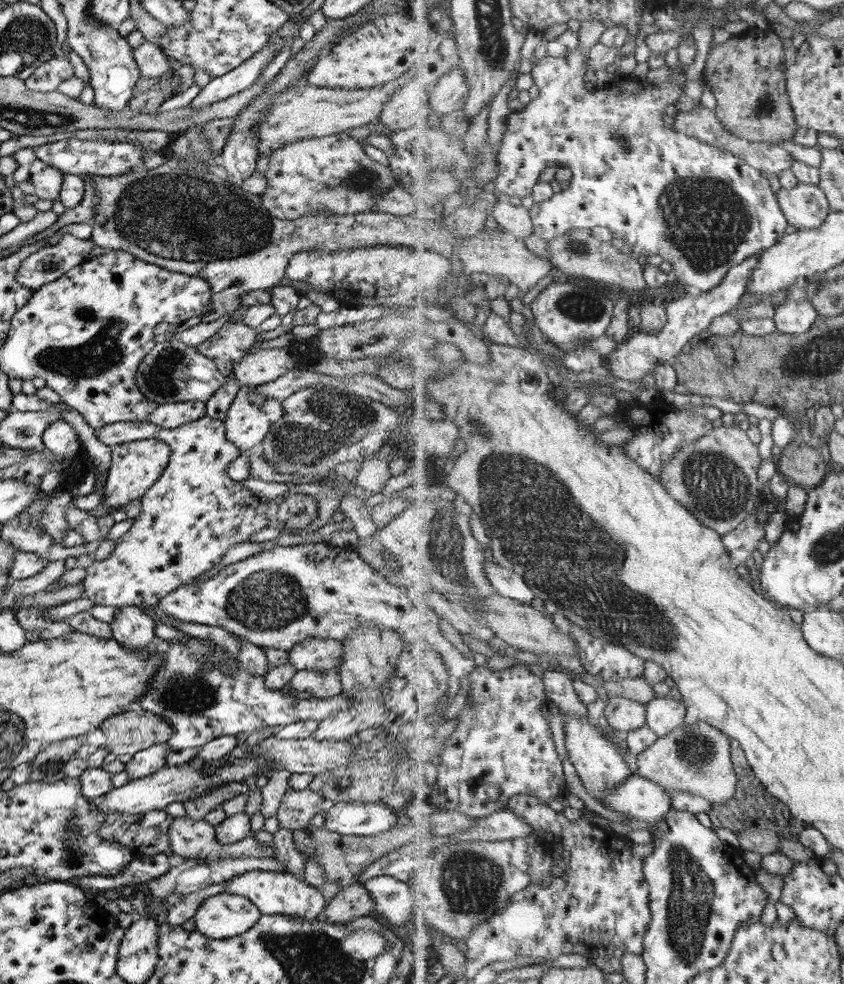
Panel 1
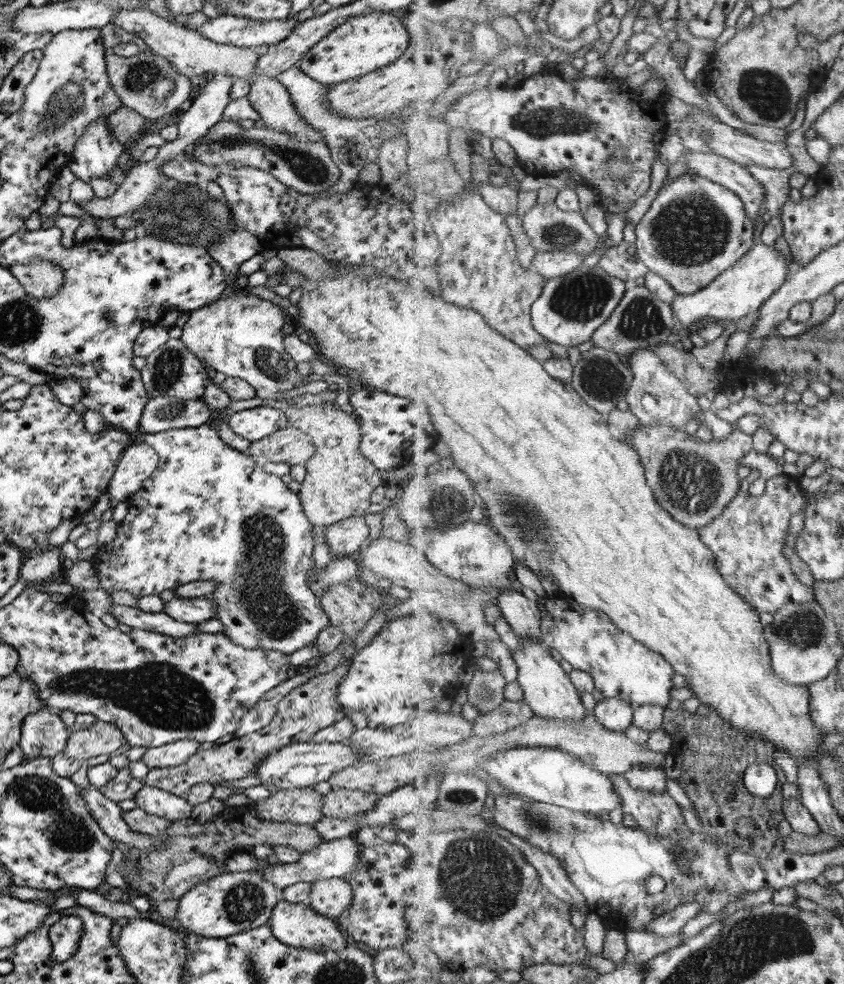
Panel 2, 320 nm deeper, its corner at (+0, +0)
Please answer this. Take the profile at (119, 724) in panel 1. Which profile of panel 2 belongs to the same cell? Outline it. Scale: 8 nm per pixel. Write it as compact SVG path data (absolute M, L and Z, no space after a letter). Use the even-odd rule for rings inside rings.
M102 720L91 722L86 729L66 727L66 733L66 743L60 754L80 762L91 756L111 754L126 743L119 728Z

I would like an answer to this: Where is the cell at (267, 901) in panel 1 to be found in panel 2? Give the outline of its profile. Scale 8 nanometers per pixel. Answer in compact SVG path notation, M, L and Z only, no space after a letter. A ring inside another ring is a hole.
M279 900L269 914L269 927L271 935L279 943L295 949L325 949L327 951L341 951L348 939L337 927L336 921L316 914L309 909L308 904L289 904L287 901Z

